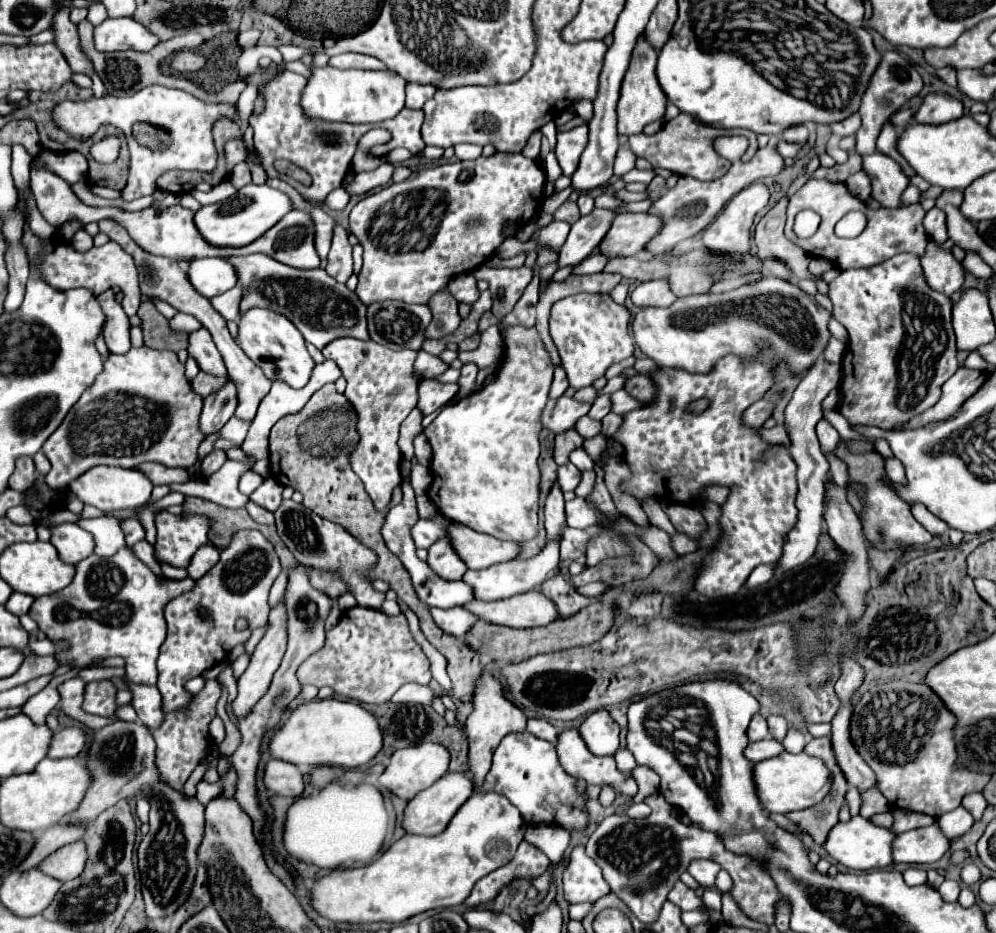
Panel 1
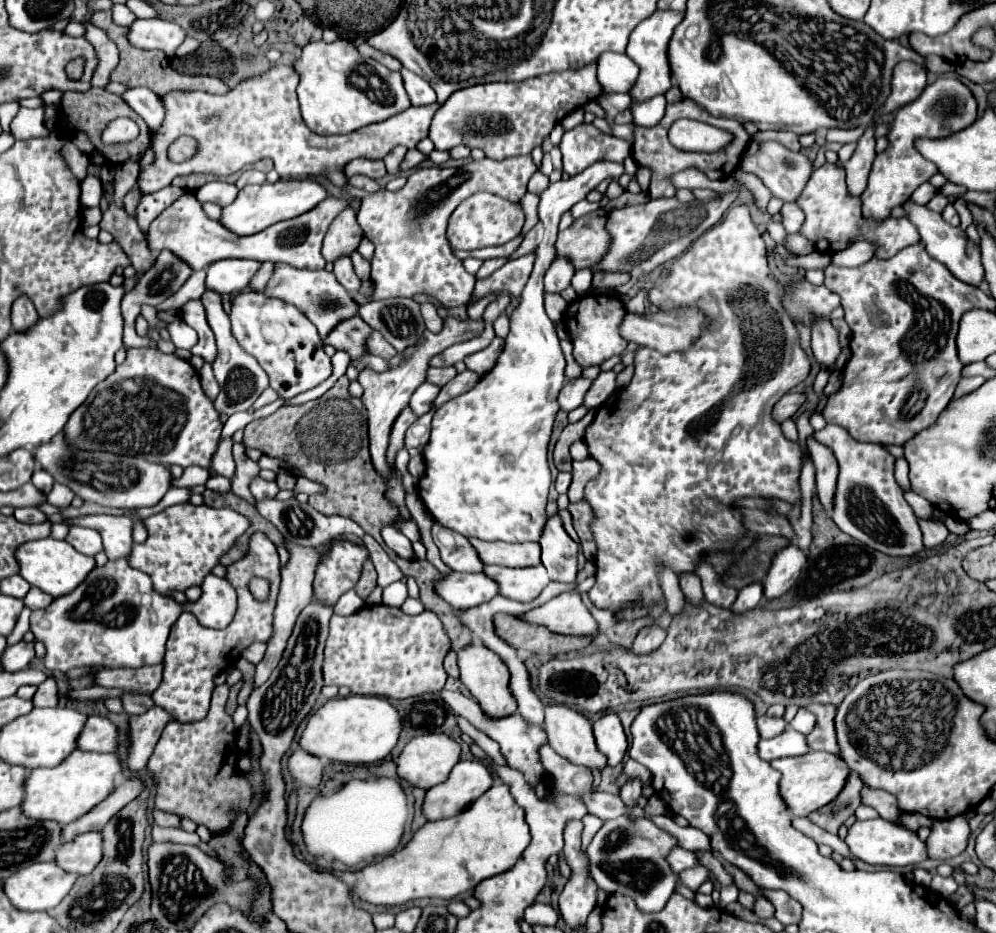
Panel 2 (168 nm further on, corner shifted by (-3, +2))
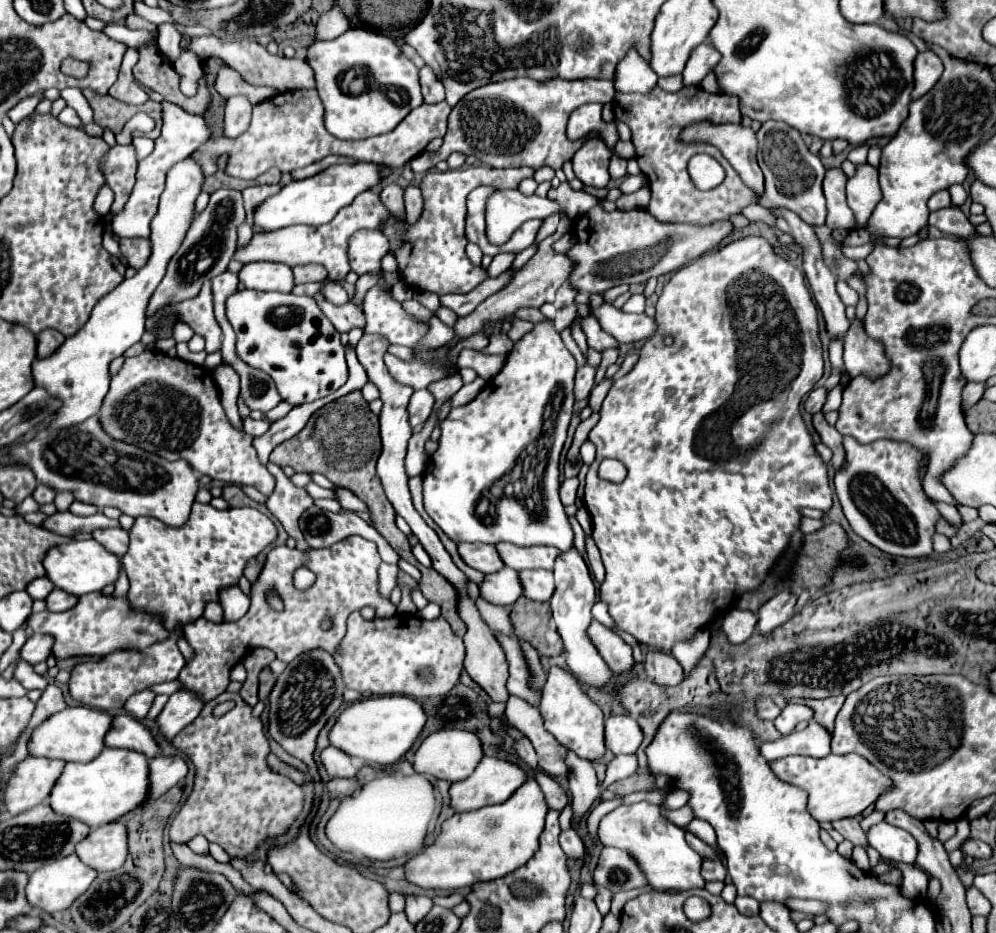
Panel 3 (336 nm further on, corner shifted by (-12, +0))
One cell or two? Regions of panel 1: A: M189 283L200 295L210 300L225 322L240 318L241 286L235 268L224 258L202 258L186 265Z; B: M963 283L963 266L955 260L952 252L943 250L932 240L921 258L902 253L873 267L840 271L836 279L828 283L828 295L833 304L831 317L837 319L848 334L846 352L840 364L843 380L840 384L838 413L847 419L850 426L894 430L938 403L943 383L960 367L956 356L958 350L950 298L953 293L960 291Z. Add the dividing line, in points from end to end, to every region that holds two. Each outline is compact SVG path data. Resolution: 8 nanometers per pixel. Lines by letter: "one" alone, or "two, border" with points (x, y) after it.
A: two, border (237, 284), (223, 292), (209, 299)
B: two, border (920, 258), (922, 275), (926, 283), (949, 298)

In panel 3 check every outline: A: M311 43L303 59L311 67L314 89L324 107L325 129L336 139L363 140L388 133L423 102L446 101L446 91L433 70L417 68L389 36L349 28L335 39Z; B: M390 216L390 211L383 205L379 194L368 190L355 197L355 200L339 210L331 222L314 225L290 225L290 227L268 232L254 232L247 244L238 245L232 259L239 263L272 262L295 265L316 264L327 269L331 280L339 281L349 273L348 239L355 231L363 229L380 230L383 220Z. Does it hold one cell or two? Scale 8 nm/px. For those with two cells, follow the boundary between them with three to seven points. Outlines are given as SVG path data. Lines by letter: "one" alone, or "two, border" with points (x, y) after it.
A: two, border (420, 68), (417, 76), (423, 101)
B: one

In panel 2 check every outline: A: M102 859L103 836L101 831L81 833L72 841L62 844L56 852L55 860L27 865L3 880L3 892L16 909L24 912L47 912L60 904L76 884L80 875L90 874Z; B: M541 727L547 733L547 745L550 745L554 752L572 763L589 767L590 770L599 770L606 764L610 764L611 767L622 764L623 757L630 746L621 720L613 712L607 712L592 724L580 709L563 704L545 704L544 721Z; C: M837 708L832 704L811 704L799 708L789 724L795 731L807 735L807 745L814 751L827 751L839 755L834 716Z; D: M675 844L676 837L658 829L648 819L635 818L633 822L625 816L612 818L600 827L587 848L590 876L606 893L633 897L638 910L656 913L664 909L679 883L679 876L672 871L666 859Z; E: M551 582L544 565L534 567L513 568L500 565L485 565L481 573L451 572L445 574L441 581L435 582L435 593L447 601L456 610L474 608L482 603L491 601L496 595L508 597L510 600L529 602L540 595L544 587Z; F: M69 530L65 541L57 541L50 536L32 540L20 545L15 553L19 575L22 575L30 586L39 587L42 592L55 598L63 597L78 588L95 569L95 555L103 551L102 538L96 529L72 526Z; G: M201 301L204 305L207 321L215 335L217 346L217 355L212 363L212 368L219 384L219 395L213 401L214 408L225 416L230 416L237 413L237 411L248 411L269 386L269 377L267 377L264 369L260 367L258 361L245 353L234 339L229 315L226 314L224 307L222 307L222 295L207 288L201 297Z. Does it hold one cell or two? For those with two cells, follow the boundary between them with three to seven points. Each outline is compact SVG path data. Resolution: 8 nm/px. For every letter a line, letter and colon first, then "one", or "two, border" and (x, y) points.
A: two, border (55, 860), (61, 868), (74, 872), (78, 876)
B: two, border (593, 724), (592, 734), (594, 743), (606, 758), (607, 763)
C: two, border (804, 707), (815, 717), (815, 723), (807, 735)
D: one
E: two, border (482, 572), (497, 582), (499, 593)
F: two, border (65, 541), (69, 542), (80, 552), (93, 557)
G: one

